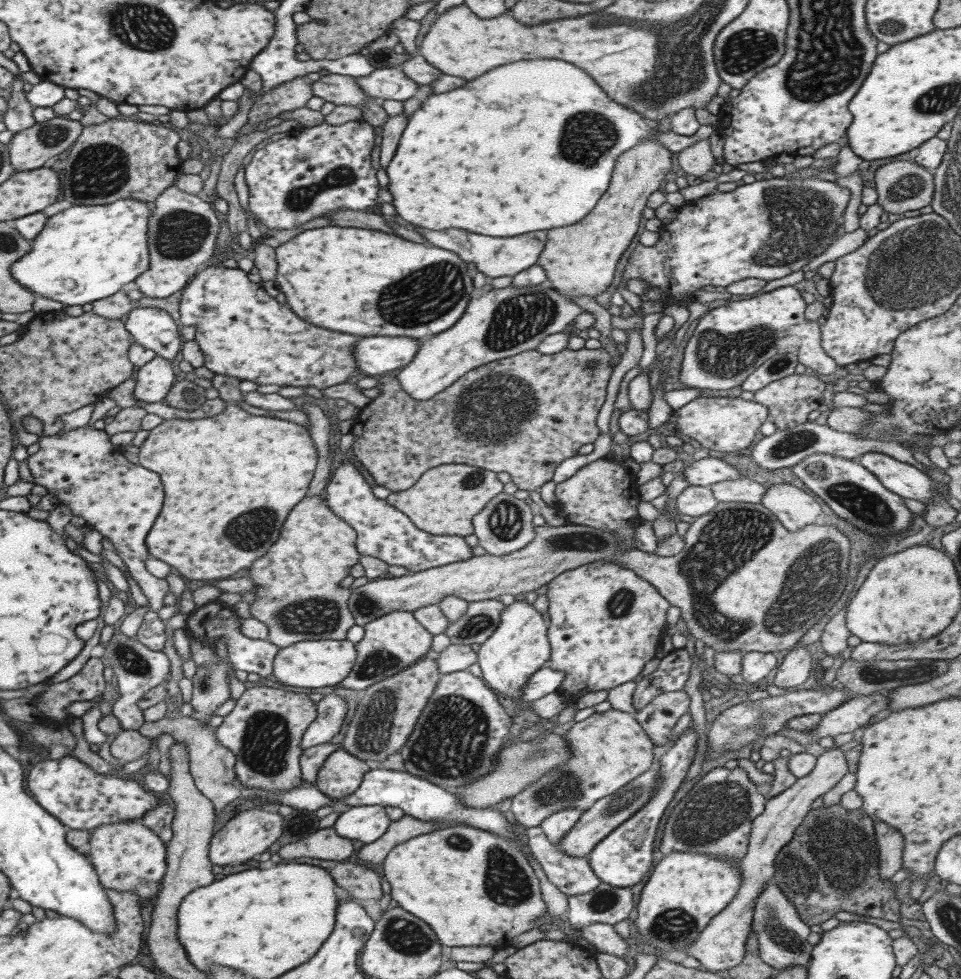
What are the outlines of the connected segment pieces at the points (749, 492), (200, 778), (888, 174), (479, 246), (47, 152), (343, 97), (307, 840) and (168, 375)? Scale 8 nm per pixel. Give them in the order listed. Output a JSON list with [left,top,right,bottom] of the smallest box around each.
[[711,477,765,504],[138,716,242,814],[874,161,932,214],[417,228,547,279],[9,115,81,172],[310,74,368,107],[277,827,354,862],[133,355,173,406]]

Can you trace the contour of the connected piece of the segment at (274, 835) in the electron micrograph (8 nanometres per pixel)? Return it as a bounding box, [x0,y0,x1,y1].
[208,809,282,866]

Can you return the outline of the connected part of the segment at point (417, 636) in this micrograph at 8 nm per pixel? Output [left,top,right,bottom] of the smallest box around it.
[259,610,432,695]

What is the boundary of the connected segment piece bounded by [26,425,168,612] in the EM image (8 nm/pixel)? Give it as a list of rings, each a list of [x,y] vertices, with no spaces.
[[[84,425],[60,435],[39,435],[37,444],[38,450],[26,458],[33,477],[32,484],[45,487],[57,504],[67,506],[71,515],[81,517],[85,526],[105,536],[129,576],[145,595],[150,610],[161,610],[164,606],[161,600],[168,593],[167,582],[163,578],[153,577],[143,566],[149,557],[144,540],[159,514],[163,500],[159,476],[121,458],[117,446],[109,443],[109,435],[104,429]]]

